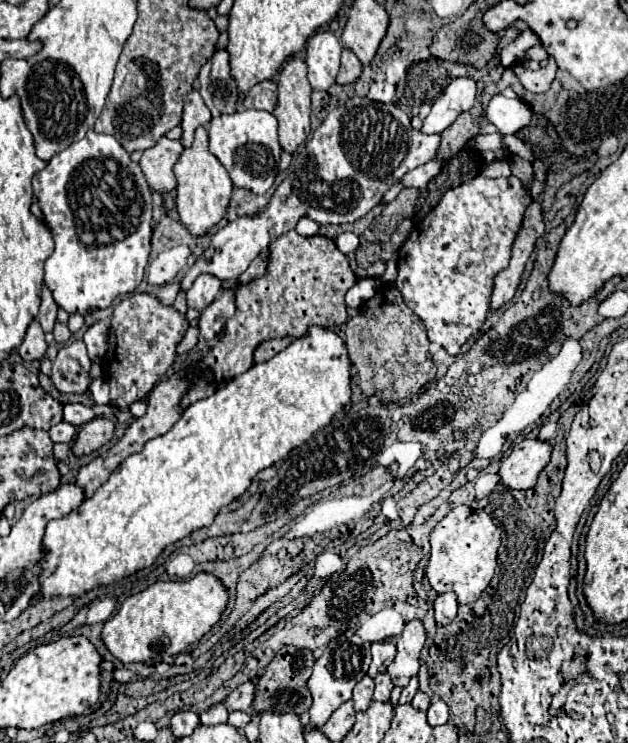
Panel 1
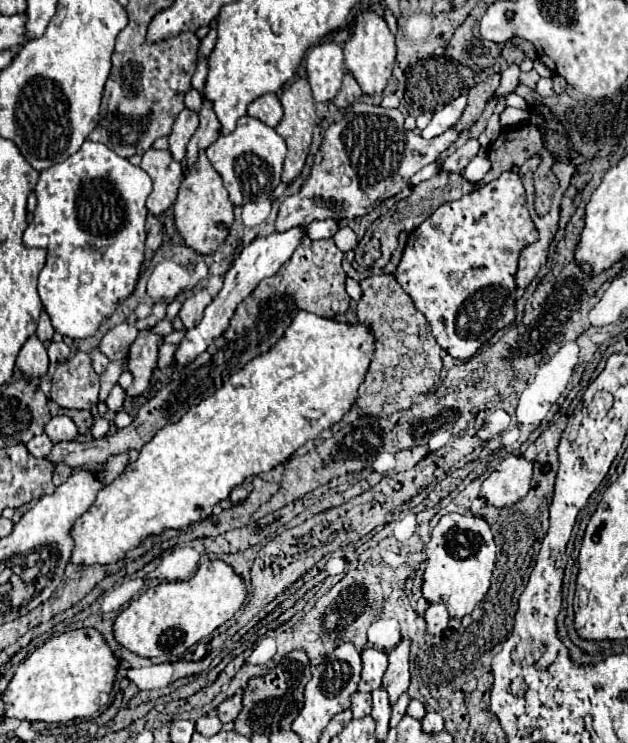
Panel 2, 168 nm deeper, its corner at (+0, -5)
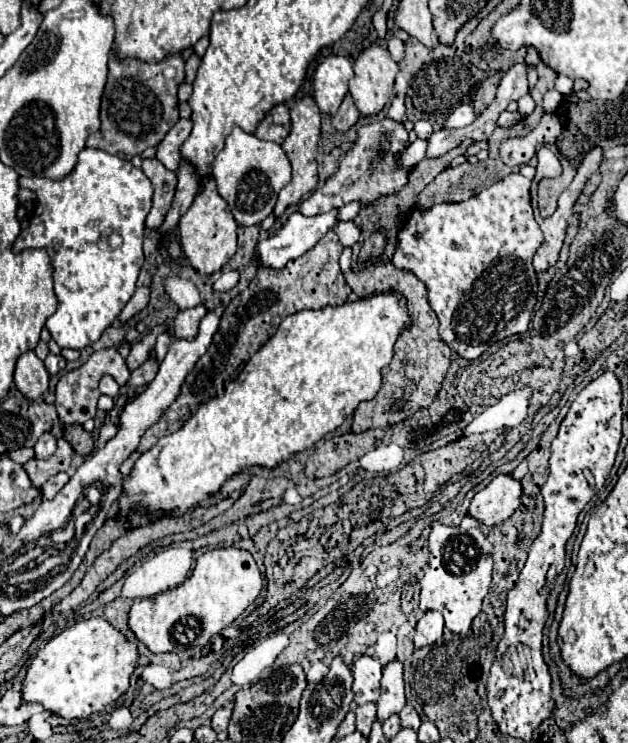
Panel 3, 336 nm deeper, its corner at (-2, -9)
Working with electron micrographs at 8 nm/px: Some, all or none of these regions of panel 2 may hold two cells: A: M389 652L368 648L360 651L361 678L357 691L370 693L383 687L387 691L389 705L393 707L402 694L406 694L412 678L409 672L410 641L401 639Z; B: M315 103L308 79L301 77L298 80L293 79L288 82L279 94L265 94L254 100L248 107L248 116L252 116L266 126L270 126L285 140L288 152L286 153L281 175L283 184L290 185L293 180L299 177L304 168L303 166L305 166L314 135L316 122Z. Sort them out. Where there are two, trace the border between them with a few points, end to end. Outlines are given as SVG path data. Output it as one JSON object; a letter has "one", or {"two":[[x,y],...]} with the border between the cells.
{"A":{"two":[[387,652],[387,665],[381,679],[382,686]]},"B":{"two":[[279,94],[283,113],[274,128]]}}

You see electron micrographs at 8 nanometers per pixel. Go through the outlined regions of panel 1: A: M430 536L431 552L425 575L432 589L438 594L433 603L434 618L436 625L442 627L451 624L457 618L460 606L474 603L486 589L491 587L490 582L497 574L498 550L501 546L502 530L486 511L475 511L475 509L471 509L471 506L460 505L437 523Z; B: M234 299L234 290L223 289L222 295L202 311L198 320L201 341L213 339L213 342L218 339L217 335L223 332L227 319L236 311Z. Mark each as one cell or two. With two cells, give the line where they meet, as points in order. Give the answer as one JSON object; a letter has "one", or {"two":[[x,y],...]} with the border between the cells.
{"A":{"two":[[438,594],[452,591],[456,595],[459,606]]},"B":"one"}

